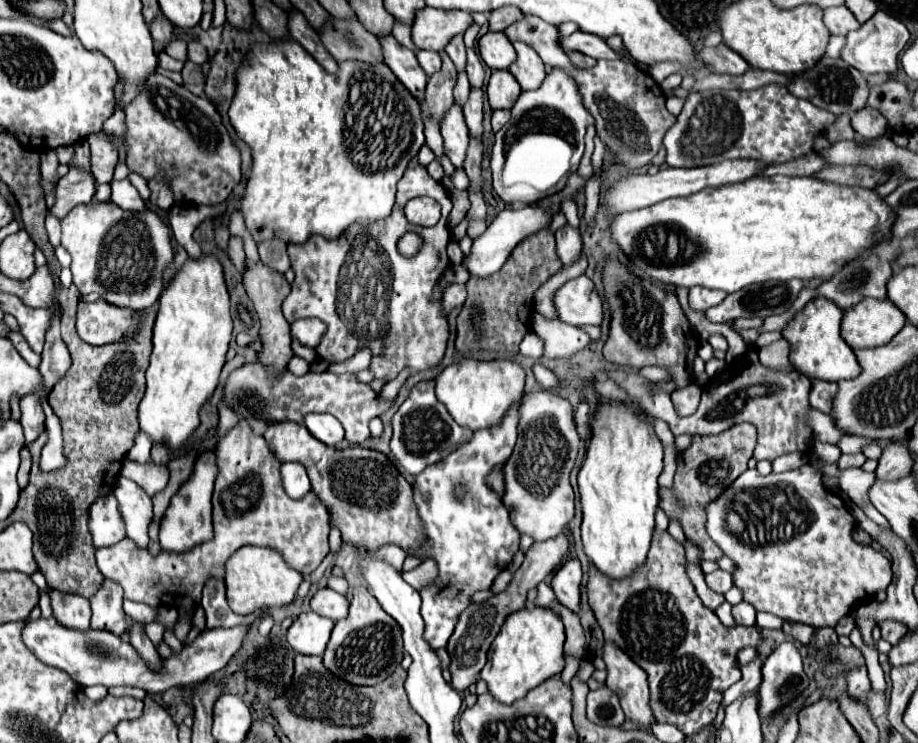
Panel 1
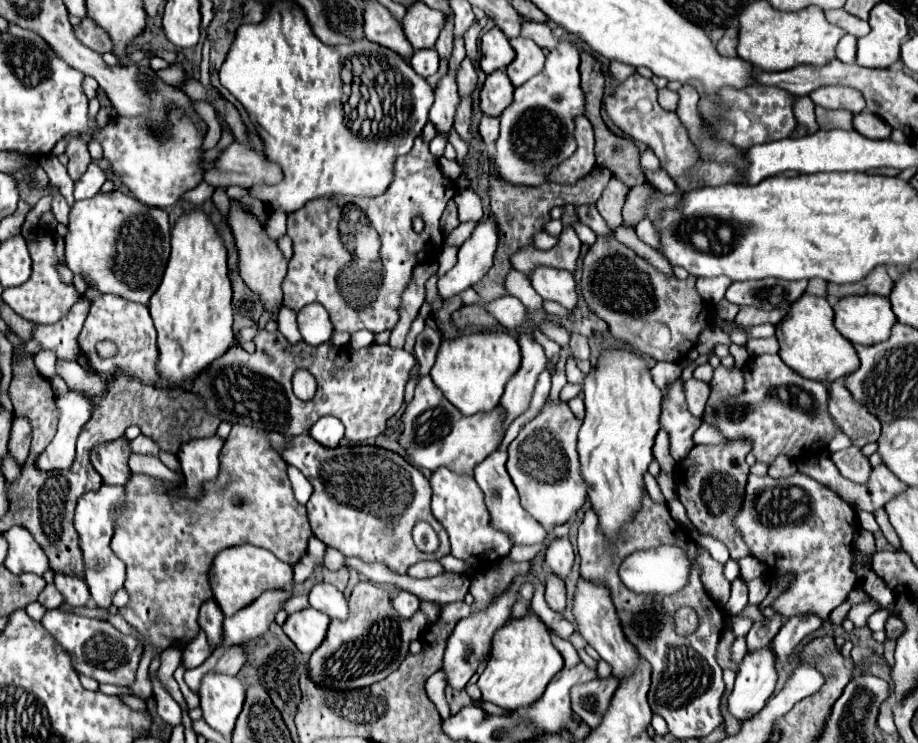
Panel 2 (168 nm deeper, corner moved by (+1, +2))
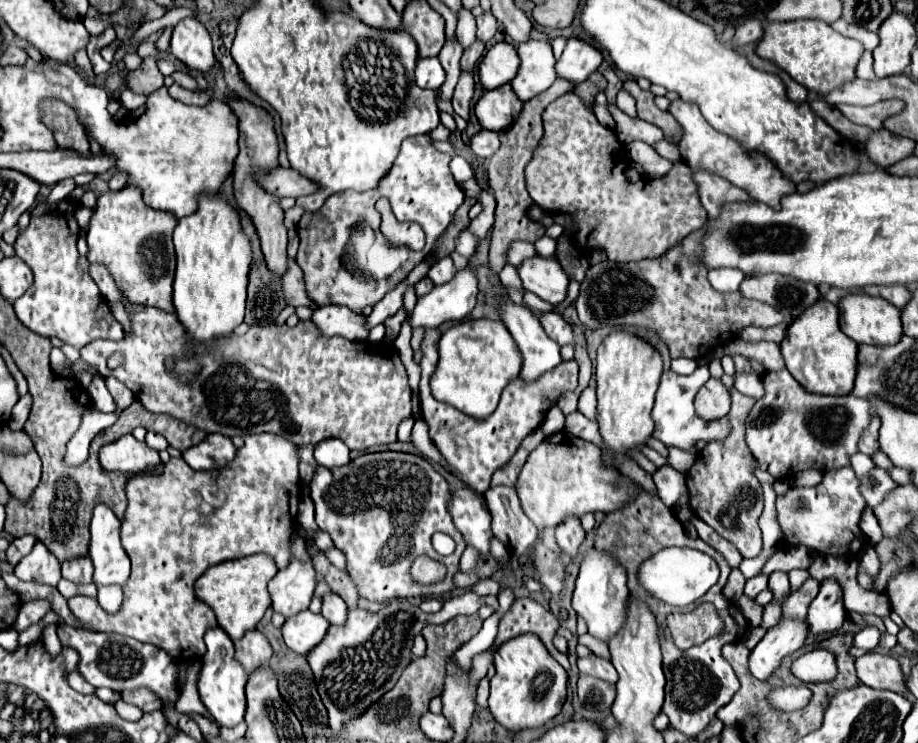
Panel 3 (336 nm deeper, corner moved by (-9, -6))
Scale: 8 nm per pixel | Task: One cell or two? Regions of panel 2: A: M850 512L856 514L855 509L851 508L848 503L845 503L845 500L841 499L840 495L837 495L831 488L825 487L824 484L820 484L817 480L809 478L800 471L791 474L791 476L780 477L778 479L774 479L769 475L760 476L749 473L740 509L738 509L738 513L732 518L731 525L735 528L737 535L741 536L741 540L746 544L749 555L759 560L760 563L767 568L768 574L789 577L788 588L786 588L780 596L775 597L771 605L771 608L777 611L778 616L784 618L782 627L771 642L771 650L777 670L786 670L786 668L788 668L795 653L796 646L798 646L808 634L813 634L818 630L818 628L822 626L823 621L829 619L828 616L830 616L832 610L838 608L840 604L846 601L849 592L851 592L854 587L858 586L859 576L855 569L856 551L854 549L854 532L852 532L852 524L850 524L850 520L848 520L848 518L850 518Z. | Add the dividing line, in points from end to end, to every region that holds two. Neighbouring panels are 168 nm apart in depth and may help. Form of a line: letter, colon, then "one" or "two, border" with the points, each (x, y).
A: two, border (784, 619), (794, 615), (813, 614), (823, 620)

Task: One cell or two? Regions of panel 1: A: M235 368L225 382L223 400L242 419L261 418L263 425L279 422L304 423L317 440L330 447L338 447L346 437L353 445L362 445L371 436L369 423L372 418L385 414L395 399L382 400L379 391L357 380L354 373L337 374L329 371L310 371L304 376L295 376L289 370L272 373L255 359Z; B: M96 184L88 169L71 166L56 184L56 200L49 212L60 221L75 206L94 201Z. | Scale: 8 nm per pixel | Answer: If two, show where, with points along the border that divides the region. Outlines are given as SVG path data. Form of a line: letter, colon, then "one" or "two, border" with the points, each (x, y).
A: two, border (304, 422), (303, 419), (310, 412), (330, 413), (341, 424), (345, 436)
B: one

